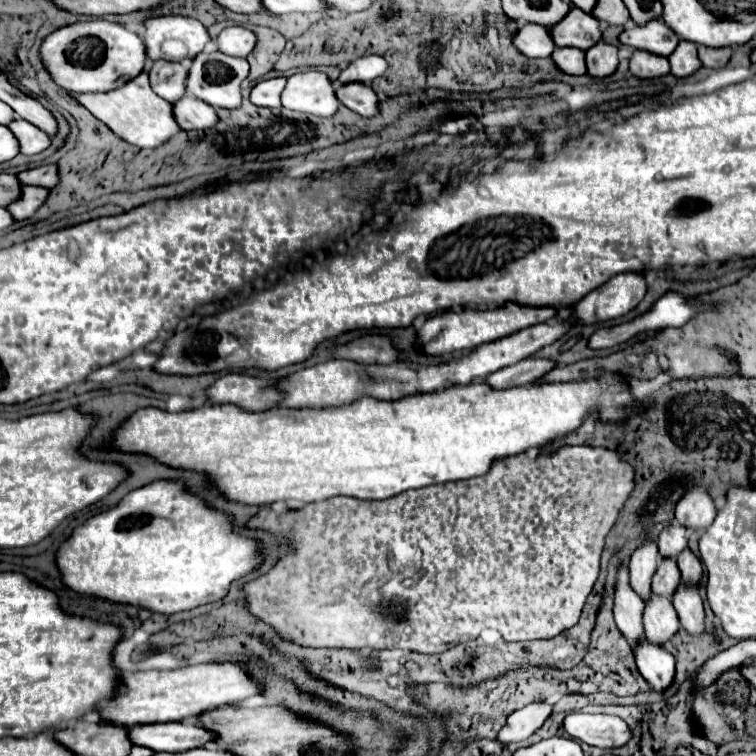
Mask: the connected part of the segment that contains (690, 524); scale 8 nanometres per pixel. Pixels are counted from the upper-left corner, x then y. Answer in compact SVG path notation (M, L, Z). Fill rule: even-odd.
M692 485L688 493L676 505L676 521L690 531L706 529L716 517L714 501L710 499L706 487Z

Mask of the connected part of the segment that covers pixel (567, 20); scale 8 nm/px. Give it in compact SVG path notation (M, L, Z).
M572 7L562 21L550 27L550 33L556 47L576 47L582 51L596 45L602 37L600 23L578 7Z

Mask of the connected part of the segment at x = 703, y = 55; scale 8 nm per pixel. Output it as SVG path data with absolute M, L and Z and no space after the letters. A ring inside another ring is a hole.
M698 45L698 59L702 61L702 67L712 67L712 69L724 67L730 59L730 53L732 49L712 49L712 47Z

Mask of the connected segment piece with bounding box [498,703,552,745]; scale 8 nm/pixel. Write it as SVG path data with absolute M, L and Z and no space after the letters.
M530 703L518 711L514 711L506 725L500 729L498 733L498 741L500 743L514 743L514 741L526 741L532 733L536 733L544 721L550 715L550 705L544 703Z

